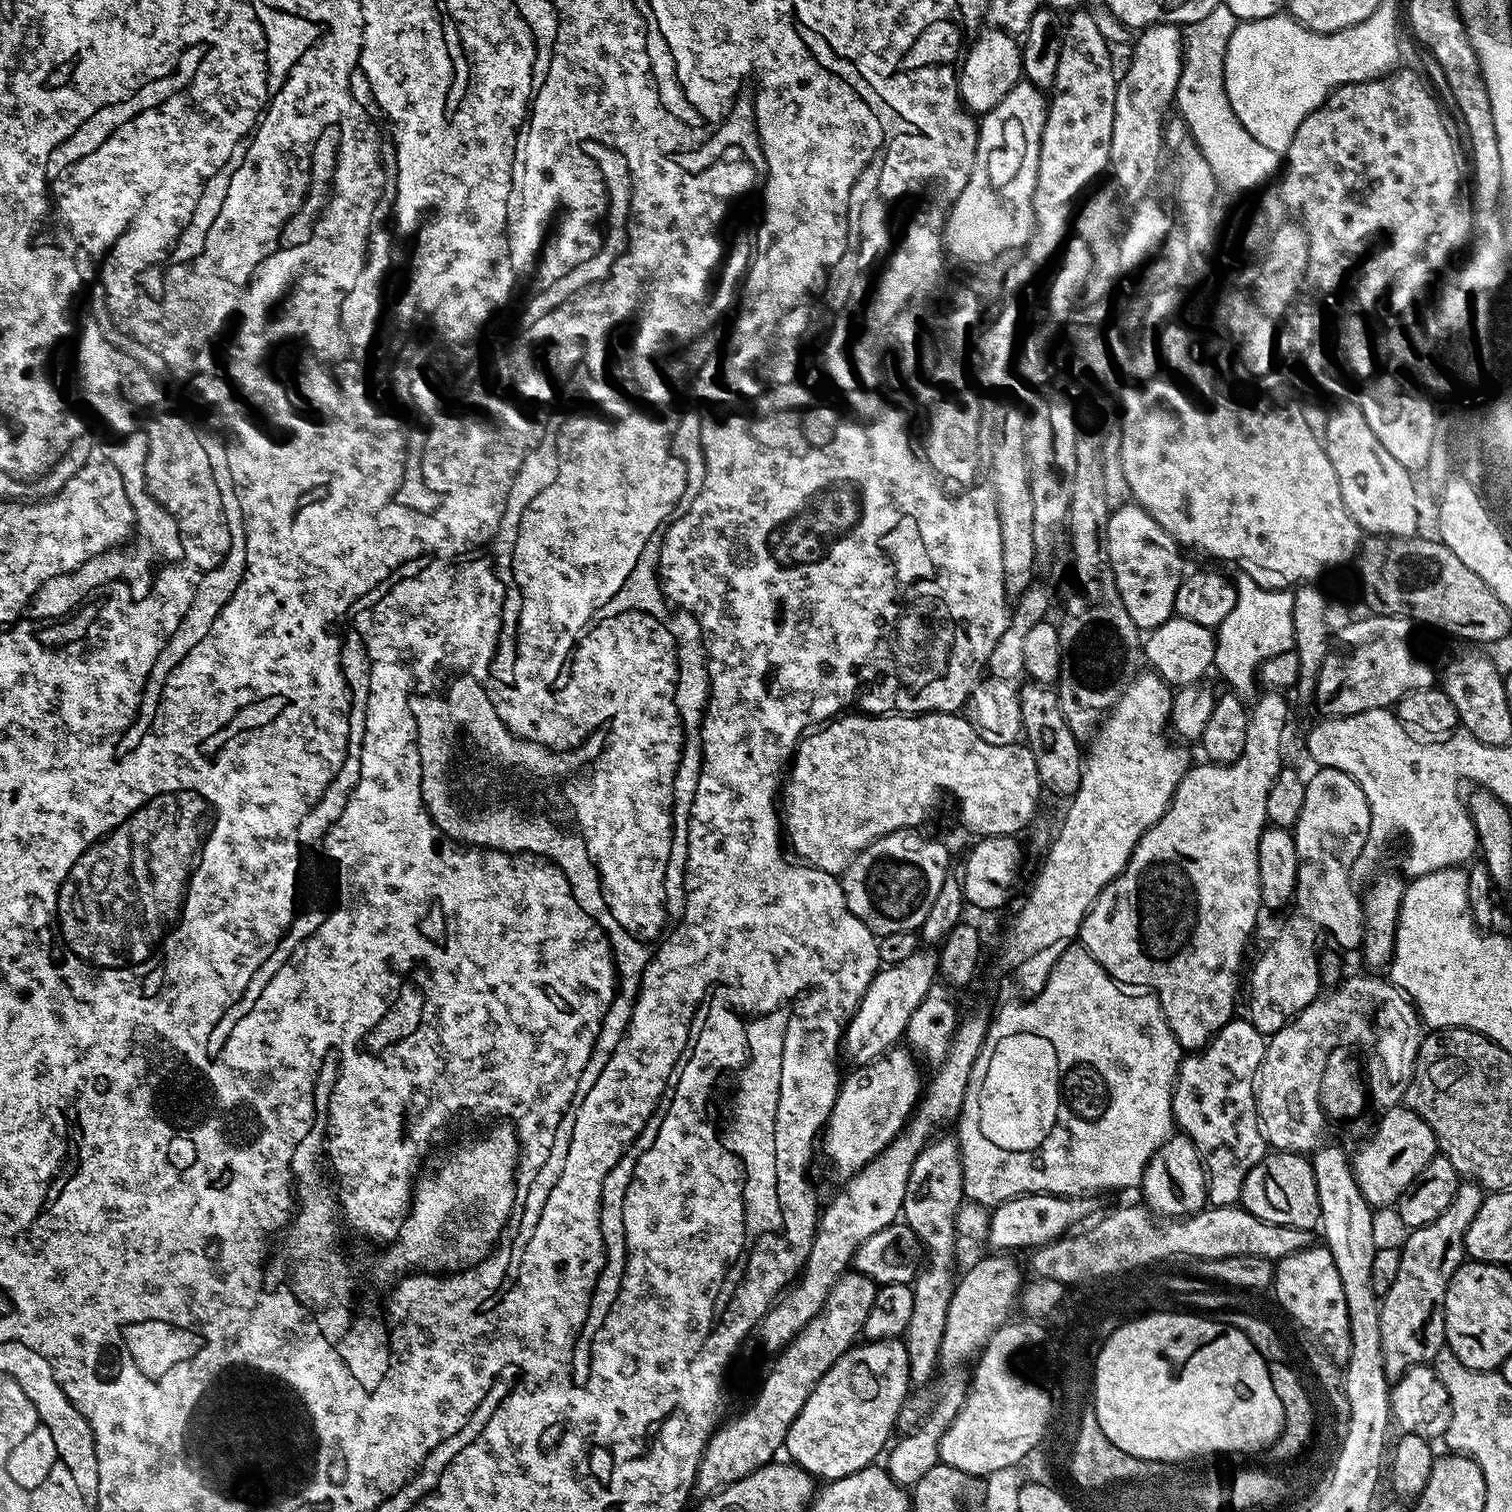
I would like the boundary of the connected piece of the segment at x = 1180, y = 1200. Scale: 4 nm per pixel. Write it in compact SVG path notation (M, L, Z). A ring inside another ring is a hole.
M1173 1134L1164 1141L1164 1145L1150 1158L1139 1182L1138 1192L1144 1195L1143 1203L1160 1218L1193 1216L1205 1207L1208 1198L1208 1177L1198 1150L1188 1141L1187 1136Z

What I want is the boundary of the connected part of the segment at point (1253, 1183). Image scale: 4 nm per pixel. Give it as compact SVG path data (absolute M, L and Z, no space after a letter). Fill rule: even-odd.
M1269 1151L1260 1159L1258 1166L1254 1166L1250 1174L1246 1174L1240 1204L1250 1214L1271 1224L1315 1229L1320 1222L1320 1203L1312 1161L1307 1155L1299 1152L1283 1151Z

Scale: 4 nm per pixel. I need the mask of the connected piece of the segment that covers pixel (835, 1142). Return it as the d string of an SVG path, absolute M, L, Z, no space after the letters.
M893 1046L881 1059L853 1067L851 1069L853 1072L849 1076L847 1073L841 1079L836 1101L822 1129L824 1156L832 1163L833 1170L840 1175L840 1178L847 1178L855 1172L860 1172L878 1153L886 1150L886 1146L898 1133L904 1131L908 1117L912 1115L922 1096L922 1076L920 1080L919 1067L921 1068L921 1065L907 1047Z

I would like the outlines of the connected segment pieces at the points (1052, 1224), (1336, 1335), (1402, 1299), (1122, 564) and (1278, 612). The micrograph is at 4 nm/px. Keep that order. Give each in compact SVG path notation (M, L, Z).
M1029 1192L1022 1196L1016 1196L1013 1200L1004 1200L1001 1204L991 1209L989 1218L989 1234L987 1243L992 1243L996 1250L1003 1250L1012 1254L1015 1248L1028 1248L1035 1250L1042 1244L1048 1244L1051 1240L1057 1240L1059 1236L1071 1233L1077 1227L1079 1220L1084 1220L1096 1208L1097 1197L1092 1194L1083 1196L1051 1196L1049 1192Z
M1328 1247L1304 1248L1278 1261L1274 1268L1275 1288L1281 1306L1321 1344L1319 1347L1332 1360L1347 1361L1352 1354L1352 1339L1346 1294L1342 1294L1342 1278L1338 1278L1338 1270Z
M1462 1182L1456 1188L1450 1206L1421 1228L1407 1233L1400 1248L1398 1278L1380 1300L1380 1341L1384 1373L1395 1382L1411 1367L1431 1365L1439 1352L1445 1351L1444 1299L1453 1274L1465 1263L1464 1238L1474 1214L1482 1206L1486 1192L1475 1182Z
M1129 502L1109 515L1106 546L1108 547L1108 561L1114 570L1114 582L1118 586L1118 594L1122 594L1122 606L1126 606L1126 614L1134 618L1136 627L1141 630L1151 630L1162 626L1162 622L1169 620L1176 611L1176 595L1182 579L1181 545L1177 544L1176 539L1170 534L1166 534L1166 530L1162 530L1162 526L1154 522L1154 518L1150 518L1145 508L1135 502Z
M1248 576L1235 577L1236 605L1230 614L1215 629L1216 662L1215 671L1220 671L1227 687L1242 701L1249 699L1255 688L1258 688L1258 669L1266 658L1274 654L1291 652L1294 648L1296 631L1294 630L1294 602L1292 592L1275 592L1272 588L1263 588L1256 580Z

